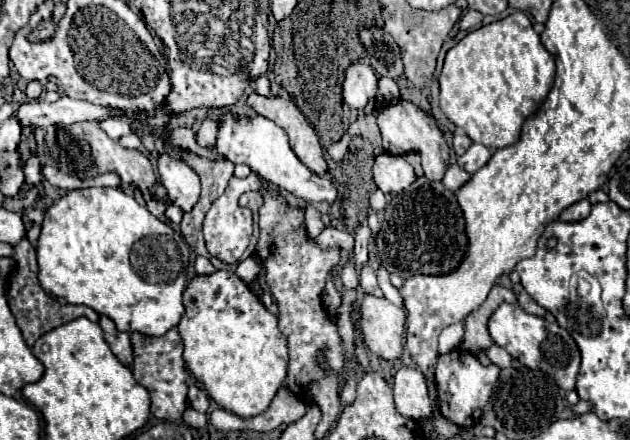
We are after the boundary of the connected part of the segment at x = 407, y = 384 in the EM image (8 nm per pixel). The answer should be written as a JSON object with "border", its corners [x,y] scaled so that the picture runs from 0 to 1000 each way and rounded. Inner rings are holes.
{"border":[[[640,832],[630,841],[624,868],[624,900],[633,941],[640,941],[643,950],[652,955],[681,950],[687,936],[678,895],[675,855],[662,836]]]}

